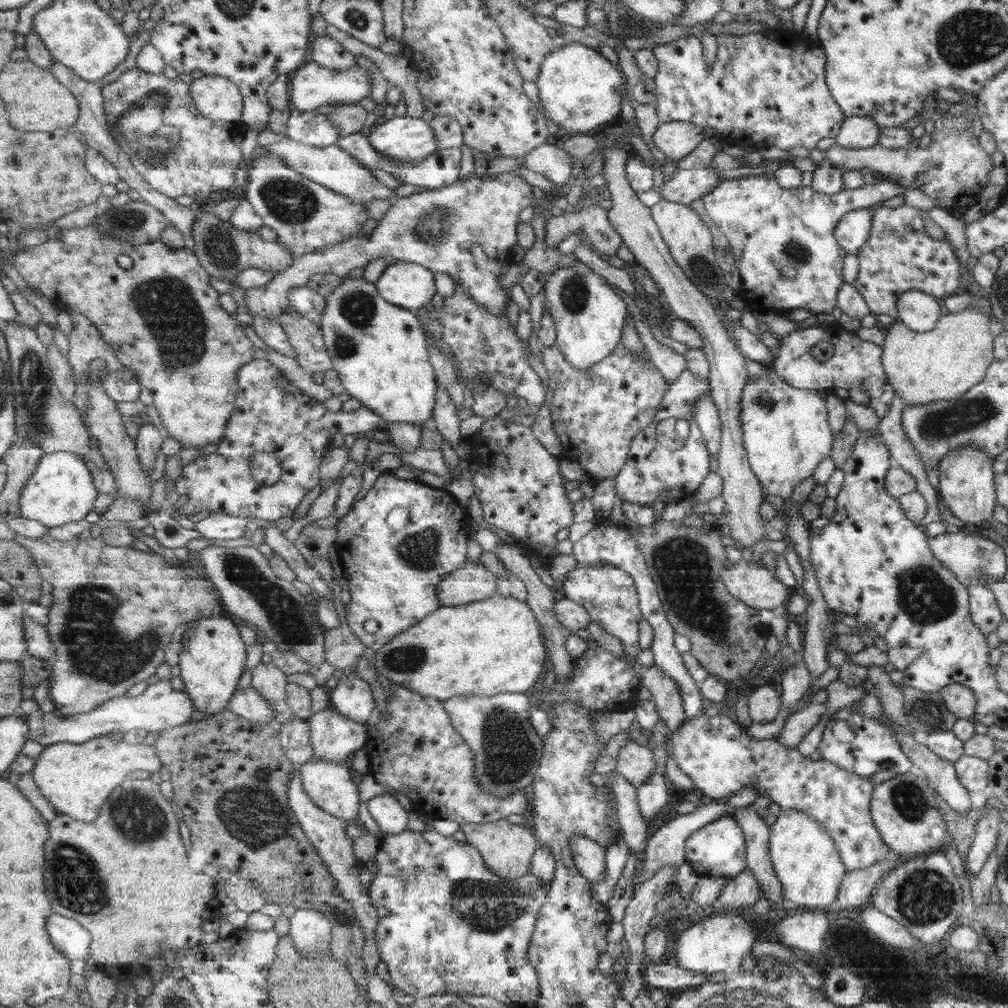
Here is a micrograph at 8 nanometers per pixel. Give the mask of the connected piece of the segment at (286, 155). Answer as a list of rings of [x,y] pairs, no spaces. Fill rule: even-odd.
[[[288,137],[276,144],[266,146],[266,149],[267,153],[277,153],[277,156],[284,160],[290,168],[297,170],[303,176],[316,181],[318,184],[329,187],[335,192],[341,192],[343,196],[347,196],[355,204],[367,205],[368,202],[377,200],[377,198],[387,200],[396,193],[395,189],[391,190],[385,184],[381,184],[377,180],[377,176],[368,167],[361,164],[357,157],[353,157],[341,146],[332,145],[326,148],[316,148],[296,142]]]

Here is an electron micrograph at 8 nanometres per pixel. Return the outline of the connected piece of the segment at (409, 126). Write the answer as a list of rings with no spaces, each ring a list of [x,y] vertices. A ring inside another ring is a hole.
[[[404,115],[391,120],[378,120],[375,128],[367,135],[374,148],[383,155],[392,158],[394,162],[420,162],[441,150],[436,130],[432,128],[430,122],[423,120],[423,118],[411,118],[411,116]]]

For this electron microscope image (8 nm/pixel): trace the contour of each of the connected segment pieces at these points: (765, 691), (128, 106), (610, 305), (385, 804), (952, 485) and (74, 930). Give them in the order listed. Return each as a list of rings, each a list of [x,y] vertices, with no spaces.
[[[771,684],[760,685],[746,695],[746,714],[753,723],[769,724],[780,709],[779,695]]]
[[[132,68],[129,71],[125,71],[115,81],[108,85],[104,84],[102,96],[104,99],[103,107],[105,117],[111,135],[115,138],[117,145],[121,146],[121,149],[123,149],[125,153],[129,154],[137,173],[145,180],[145,182],[147,182],[147,184],[153,186],[155,190],[158,190],[171,198],[177,198],[177,196],[185,194],[196,200],[196,203],[199,201],[205,201],[209,196],[211,196],[211,194],[215,194],[215,192],[225,192],[225,190],[232,191],[233,194],[240,192],[240,188],[237,186],[237,178],[235,178],[235,174],[237,174],[237,170],[241,168],[241,158],[243,158],[241,144],[243,144],[243,140],[245,140],[245,124],[243,122],[235,123],[223,120],[215,121],[205,117],[204,114],[200,112],[200,109],[197,108],[196,102],[193,99],[191,94],[191,84],[182,82],[180,79],[167,78],[164,74],[153,74],[145,72],[141,68]]]
[[[575,256],[575,263],[559,267],[545,282],[545,300],[556,324],[556,344],[579,369],[590,369],[609,357],[622,341],[629,304],[604,276]]]
[[[383,793],[368,801],[368,812],[383,834],[397,834],[408,829],[412,809],[396,794]]]
[[[967,446],[949,450],[937,462],[939,474],[936,494],[949,512],[964,524],[981,526],[983,522],[991,520],[996,505],[992,463],[991,458],[987,458],[981,450]]]
[[[53,914],[49,918],[47,928],[49,936],[53,936],[53,944],[69,960],[91,959],[91,934],[77,920]]]

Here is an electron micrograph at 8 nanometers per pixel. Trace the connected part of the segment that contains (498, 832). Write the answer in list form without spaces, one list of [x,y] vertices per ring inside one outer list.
[[[501,819],[487,824],[461,825],[461,831],[465,834],[467,842],[481,849],[481,854],[485,858],[485,863],[489,864],[489,869],[493,869],[493,872],[501,878],[519,878],[532,870],[534,854],[539,847],[532,827]]]

